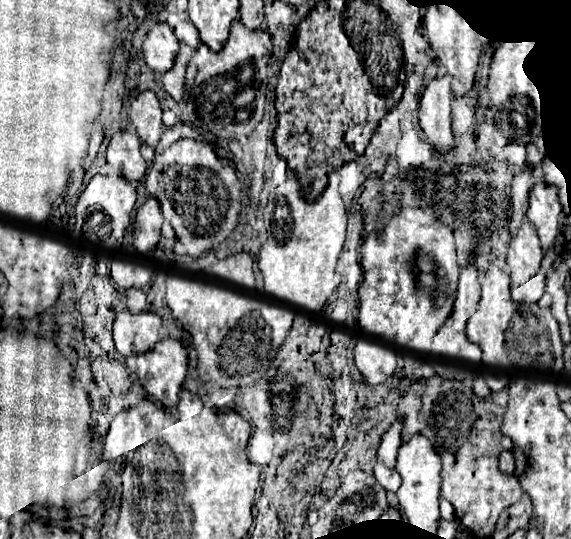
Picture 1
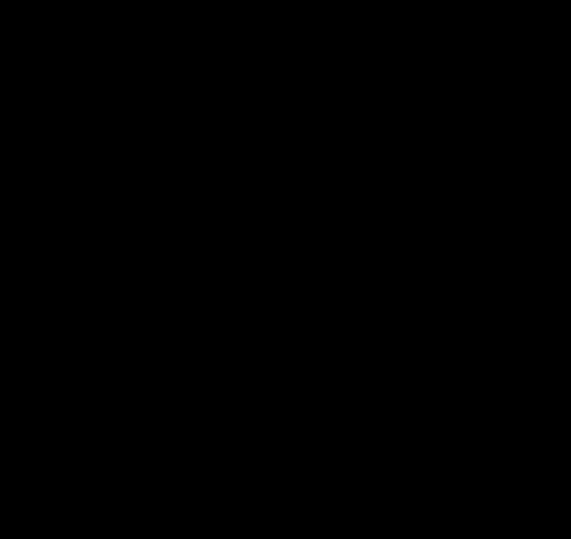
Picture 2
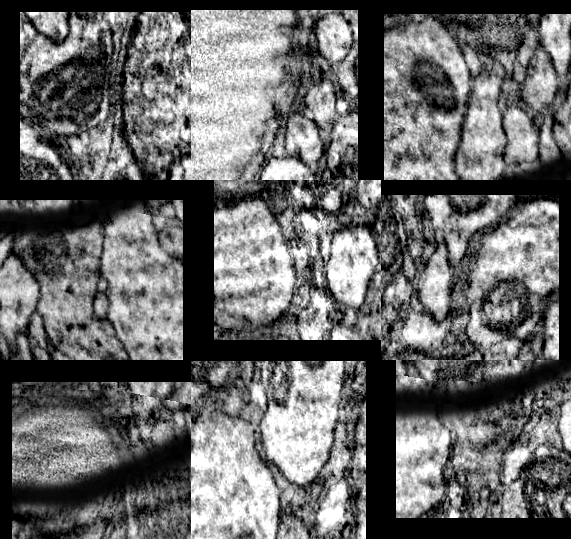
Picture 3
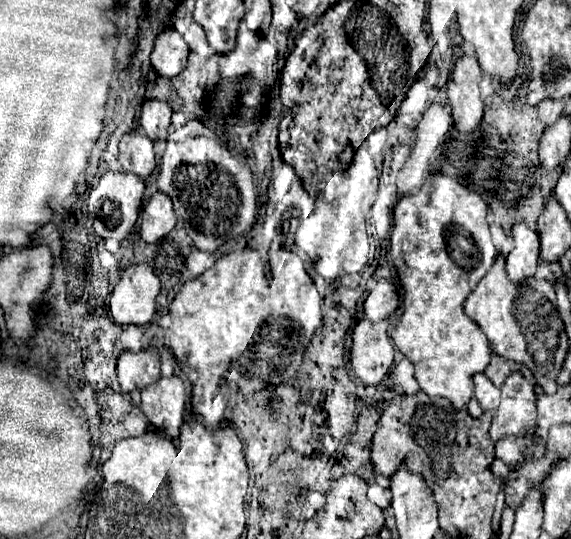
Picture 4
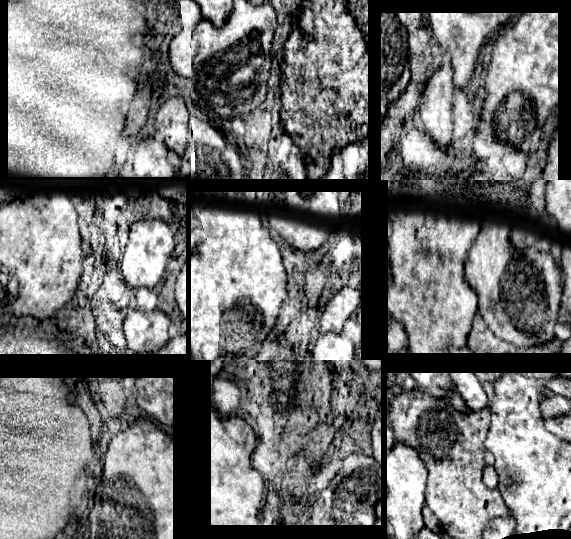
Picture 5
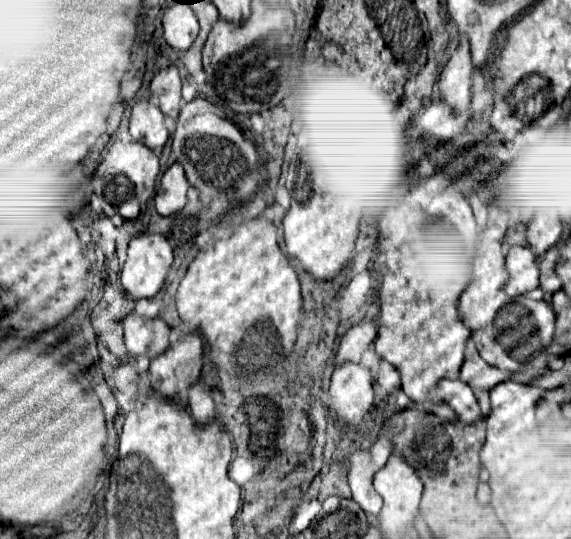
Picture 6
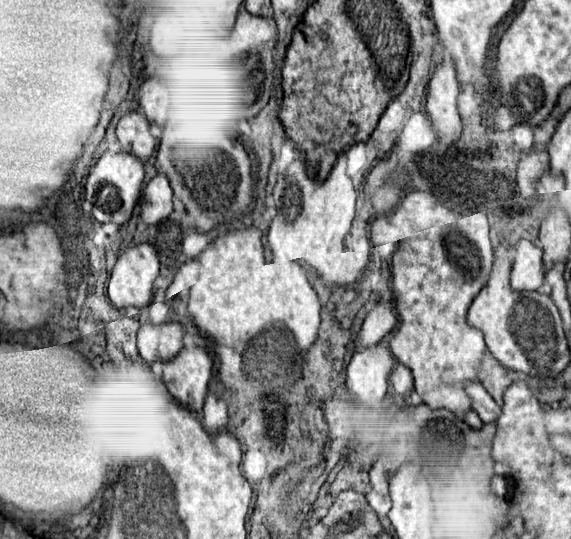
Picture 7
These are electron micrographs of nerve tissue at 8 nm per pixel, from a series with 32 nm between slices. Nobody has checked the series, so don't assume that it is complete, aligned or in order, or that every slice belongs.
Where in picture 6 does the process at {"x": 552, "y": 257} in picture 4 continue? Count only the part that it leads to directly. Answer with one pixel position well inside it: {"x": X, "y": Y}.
{"x": 546, "y": 229}

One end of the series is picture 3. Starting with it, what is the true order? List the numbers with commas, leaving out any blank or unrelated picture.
3, 6, 5, 1, 7, 4

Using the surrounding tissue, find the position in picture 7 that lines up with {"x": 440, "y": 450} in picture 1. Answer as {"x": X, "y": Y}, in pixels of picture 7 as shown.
{"x": 430, "y": 475}

